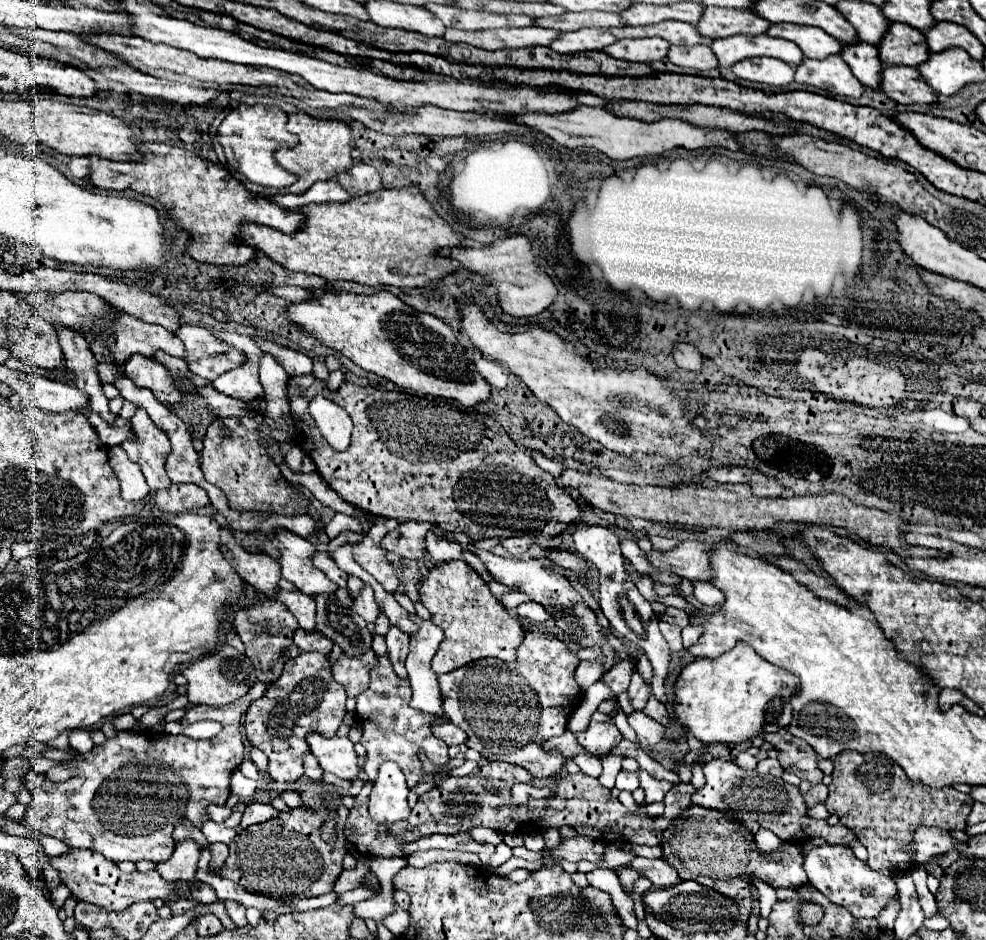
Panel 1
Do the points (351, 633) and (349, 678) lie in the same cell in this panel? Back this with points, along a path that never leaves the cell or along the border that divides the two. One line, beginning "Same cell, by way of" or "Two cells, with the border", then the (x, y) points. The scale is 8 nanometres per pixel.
Two cells, with the border (343, 653), (354, 658), (361, 658), (367, 651), (371, 650)

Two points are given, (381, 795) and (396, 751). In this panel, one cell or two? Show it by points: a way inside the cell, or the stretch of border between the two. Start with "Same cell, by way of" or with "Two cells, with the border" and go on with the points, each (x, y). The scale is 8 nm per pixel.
Two cells, with the border (374, 783), (375, 777), (378, 777), (378, 768), (384, 762), (392, 761), (400, 765), (406, 777), (407, 785), (411, 789)

